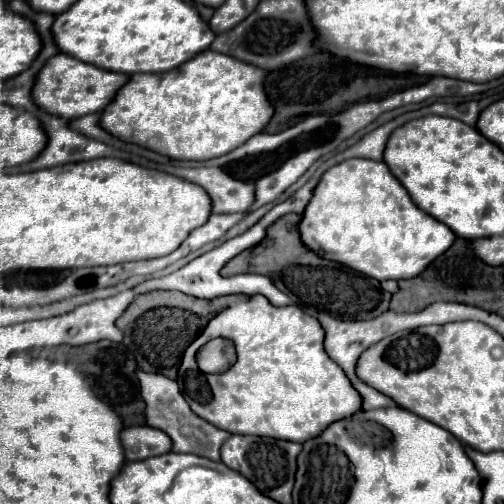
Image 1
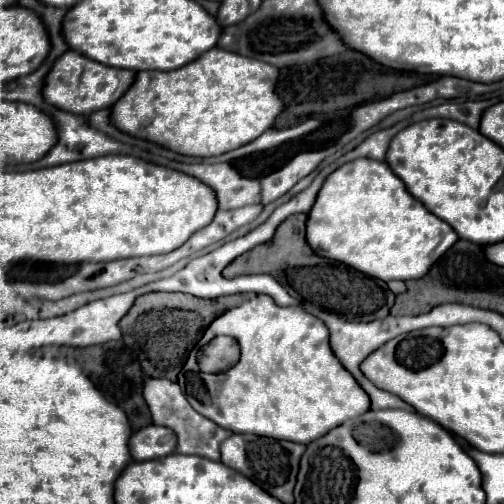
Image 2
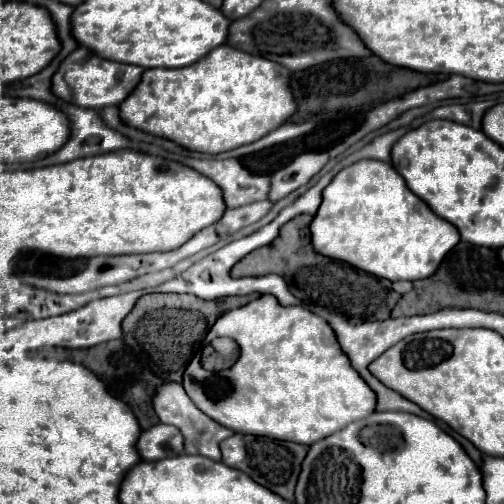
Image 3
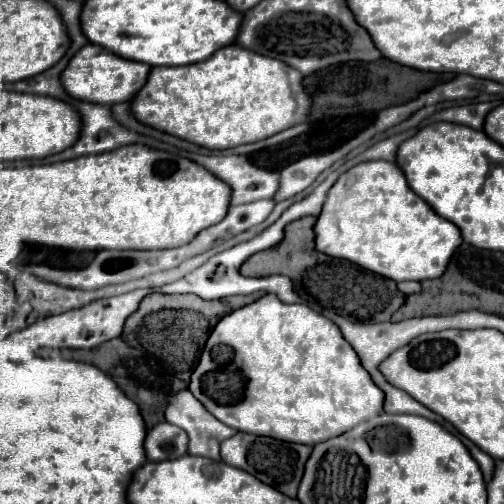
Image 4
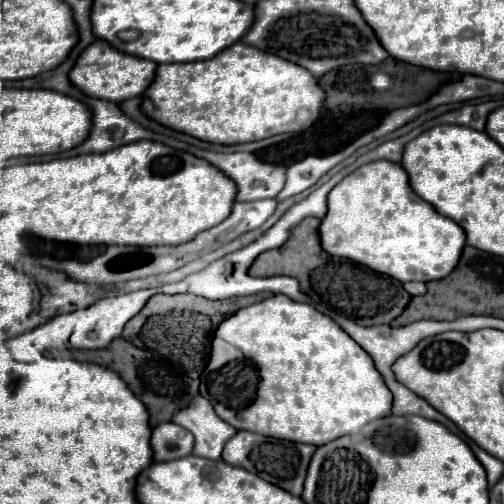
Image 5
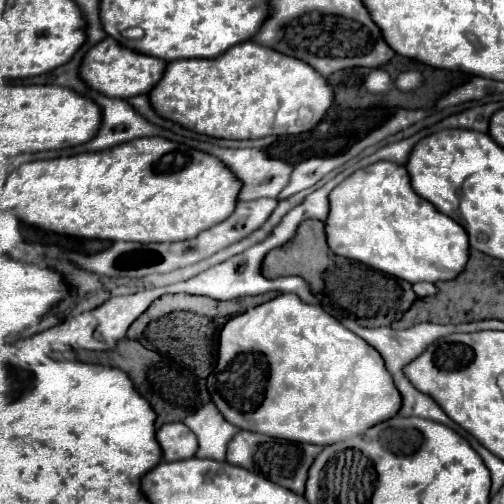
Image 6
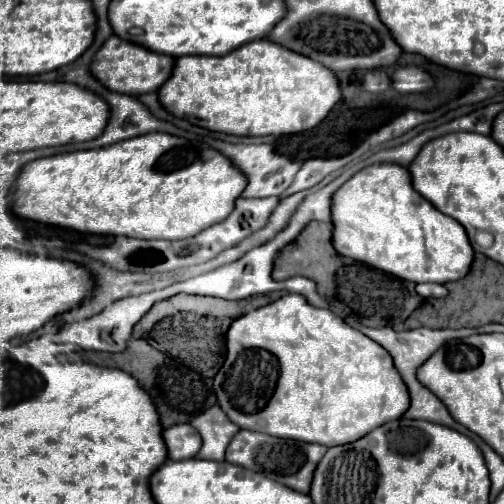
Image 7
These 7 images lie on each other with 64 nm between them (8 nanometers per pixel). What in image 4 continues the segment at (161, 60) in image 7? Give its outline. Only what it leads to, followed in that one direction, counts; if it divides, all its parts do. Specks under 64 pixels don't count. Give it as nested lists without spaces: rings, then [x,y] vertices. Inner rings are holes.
[[[86,44],[80,52],[76,52],[68,68],[62,72],[62,84],[72,98],[112,106],[118,102],[130,102],[136,96],[136,92],[140,92],[140,88],[146,84],[150,70],[150,64],[124,60],[98,44]]]

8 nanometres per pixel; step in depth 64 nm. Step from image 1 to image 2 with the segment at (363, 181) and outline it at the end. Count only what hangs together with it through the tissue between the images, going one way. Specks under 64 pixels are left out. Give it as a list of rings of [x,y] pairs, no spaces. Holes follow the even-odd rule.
[[[370,158],[352,160],[328,176],[324,188],[320,190],[320,196],[316,198],[316,204],[312,206],[312,214],[308,214],[306,238],[318,256],[344,262],[384,282],[414,280],[426,276],[438,258],[458,240],[454,228],[420,206],[420,202],[404,188],[404,182],[392,172],[386,162]]]

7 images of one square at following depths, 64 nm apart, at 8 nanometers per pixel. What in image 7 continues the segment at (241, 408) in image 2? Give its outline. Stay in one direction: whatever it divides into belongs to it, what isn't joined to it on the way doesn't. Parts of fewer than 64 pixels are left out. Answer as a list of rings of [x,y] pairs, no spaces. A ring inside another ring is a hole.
[[[286,294],[268,306],[240,316],[232,322],[226,338],[228,354],[224,366],[214,376],[214,392],[220,408],[240,428],[278,438],[336,446],[358,440],[380,424],[398,420],[408,410],[408,388],[404,380],[400,380],[402,376],[388,350],[348,326],[334,312],[308,304],[300,294]]]

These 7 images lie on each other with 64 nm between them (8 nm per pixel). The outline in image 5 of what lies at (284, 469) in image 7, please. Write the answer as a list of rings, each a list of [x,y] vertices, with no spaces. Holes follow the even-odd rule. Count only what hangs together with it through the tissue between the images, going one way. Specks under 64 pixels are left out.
[[[238,432],[224,446],[222,460],[226,464],[240,466],[248,472],[254,472],[260,478],[264,478],[266,482],[276,484],[276,486],[284,488],[286,492],[292,492],[294,496],[300,496],[302,490],[304,490],[304,478],[306,478],[306,470],[308,470],[308,464],[312,460],[314,450],[316,450],[316,446],[310,446],[310,444],[276,440],[276,438],[260,436],[260,434],[254,434],[254,432]]]

